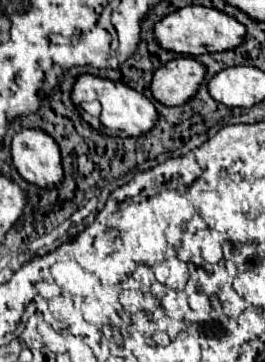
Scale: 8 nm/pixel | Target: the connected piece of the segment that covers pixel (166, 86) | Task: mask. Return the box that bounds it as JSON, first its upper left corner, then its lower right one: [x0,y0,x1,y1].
[152,57,206,105]

